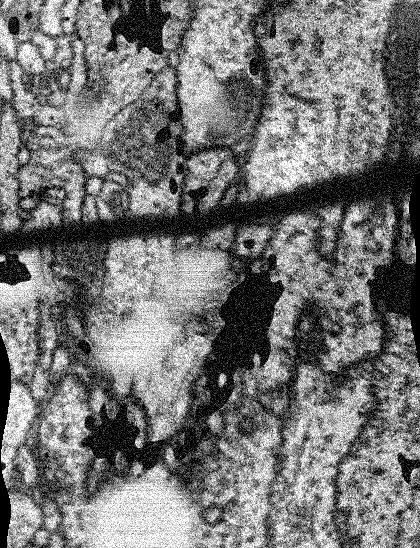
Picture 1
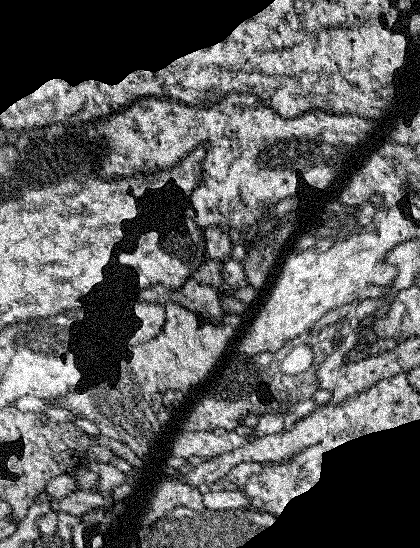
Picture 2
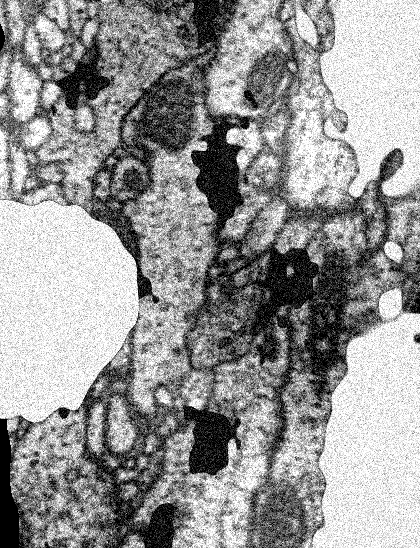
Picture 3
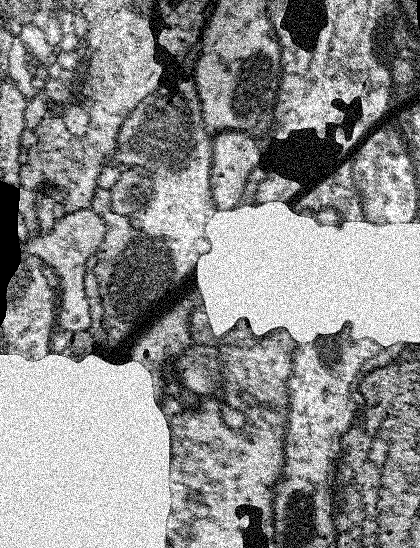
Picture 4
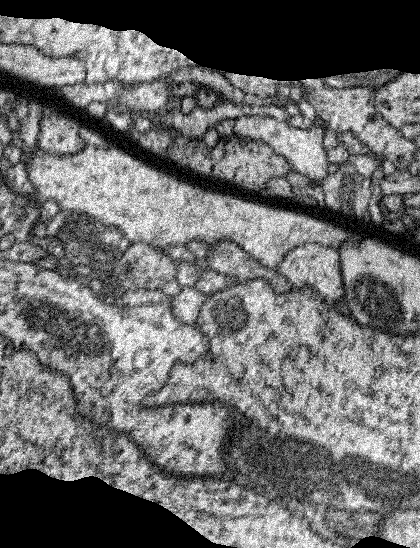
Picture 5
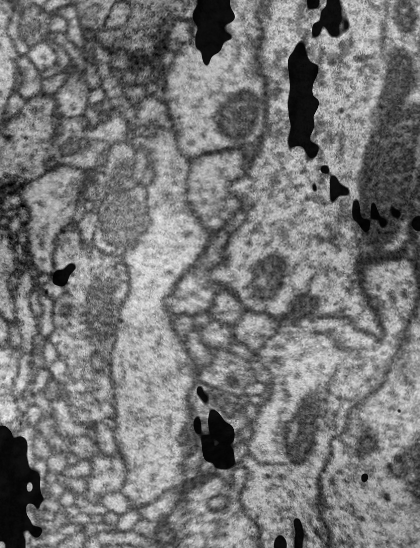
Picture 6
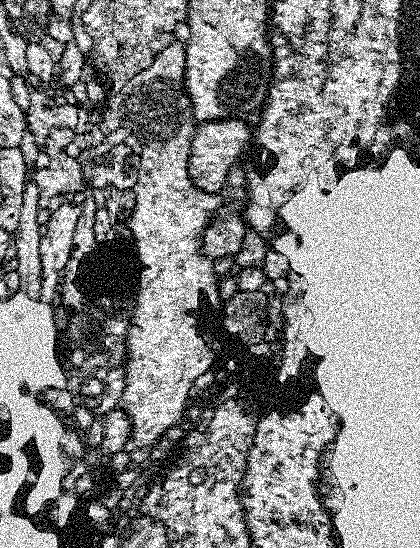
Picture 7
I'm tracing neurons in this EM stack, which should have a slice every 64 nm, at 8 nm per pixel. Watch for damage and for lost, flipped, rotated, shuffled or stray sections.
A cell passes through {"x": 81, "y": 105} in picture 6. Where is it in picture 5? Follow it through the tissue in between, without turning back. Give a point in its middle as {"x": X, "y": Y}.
{"x": 398, "y": 183}

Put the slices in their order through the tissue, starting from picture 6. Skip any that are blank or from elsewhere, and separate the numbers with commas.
6, 5, 2, 7, 1, 4, 3

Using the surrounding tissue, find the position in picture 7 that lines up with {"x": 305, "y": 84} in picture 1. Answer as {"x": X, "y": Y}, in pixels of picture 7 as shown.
{"x": 321, "y": 47}

